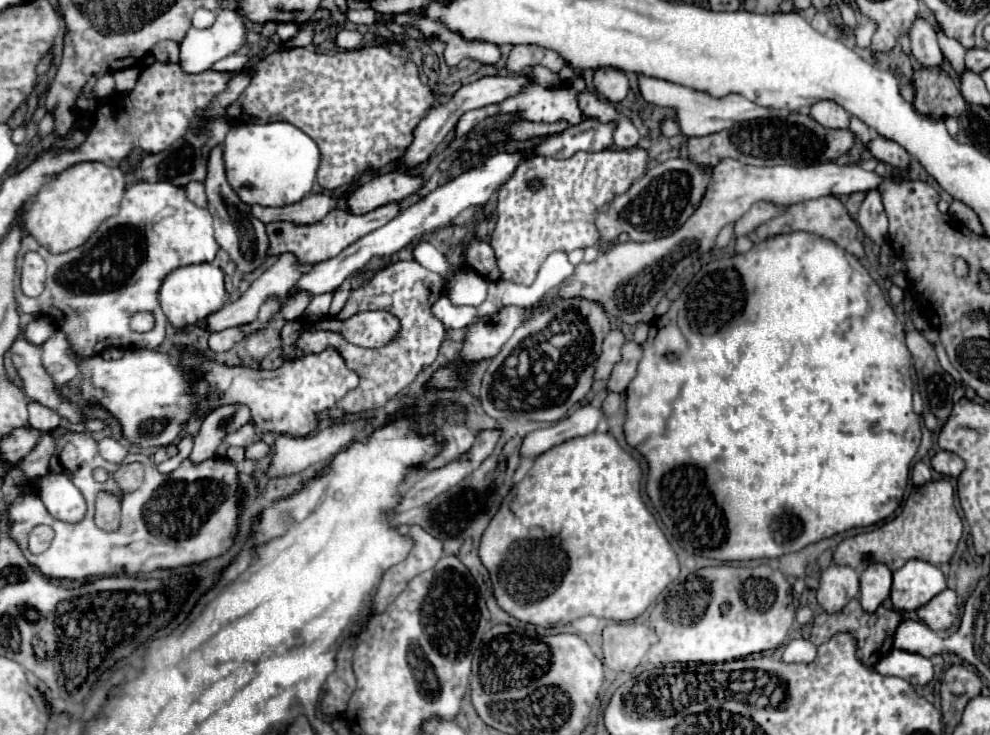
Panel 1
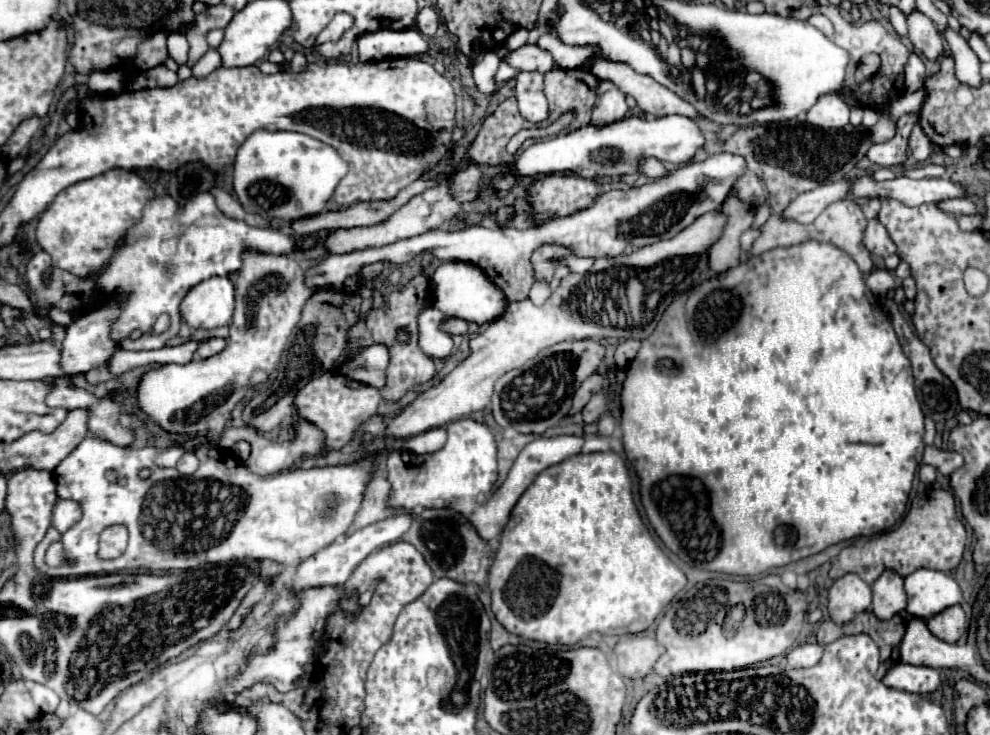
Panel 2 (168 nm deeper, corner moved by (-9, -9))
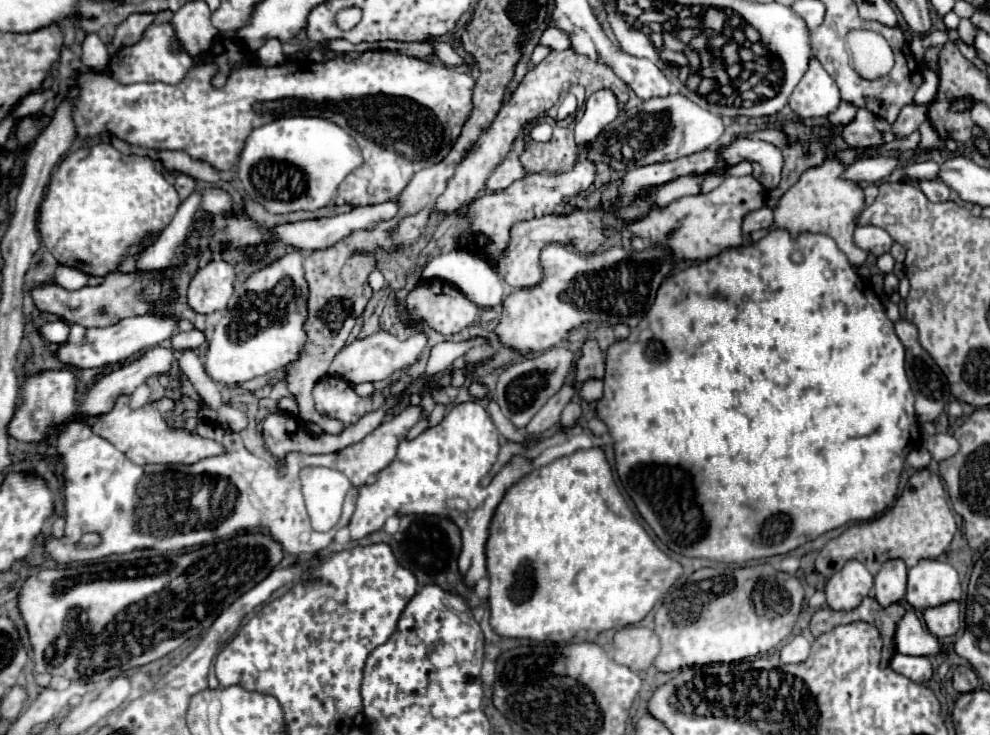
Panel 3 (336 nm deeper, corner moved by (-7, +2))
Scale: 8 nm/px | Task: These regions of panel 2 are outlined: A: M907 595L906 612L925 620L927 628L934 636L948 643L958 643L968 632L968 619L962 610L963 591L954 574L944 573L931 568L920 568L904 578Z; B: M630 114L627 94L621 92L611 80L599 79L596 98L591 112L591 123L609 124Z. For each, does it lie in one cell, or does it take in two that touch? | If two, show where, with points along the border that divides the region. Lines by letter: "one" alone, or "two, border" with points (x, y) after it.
A: two, border (960, 605), (955, 604), (945, 607), (926, 621)
B: one

